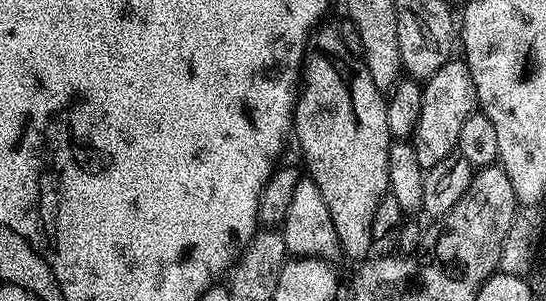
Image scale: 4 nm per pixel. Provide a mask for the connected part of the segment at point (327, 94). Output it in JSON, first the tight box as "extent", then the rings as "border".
{"extent":[294,25,394,260],"border":[[[321,25],[313,33],[308,53],[304,55],[302,91],[294,115],[294,138],[300,141],[306,170],[308,165],[307,173],[318,184],[322,200],[326,200],[326,208],[330,208],[330,220],[334,220],[334,232],[340,241],[342,254],[364,260],[373,253],[374,214],[378,212],[380,201],[389,193],[388,165],[394,135],[388,127],[388,102],[374,84],[374,76],[370,76],[364,61],[350,53],[340,40],[339,29],[328,25]]]}

